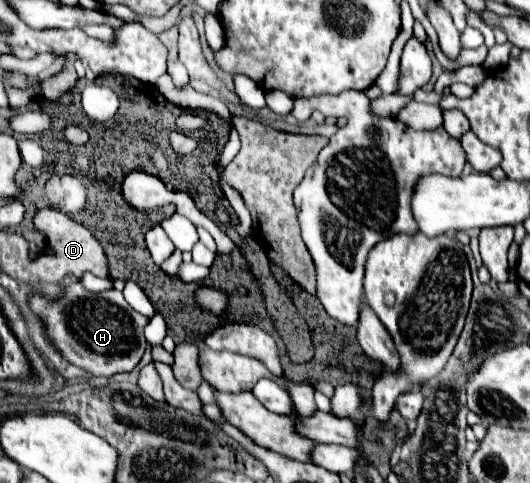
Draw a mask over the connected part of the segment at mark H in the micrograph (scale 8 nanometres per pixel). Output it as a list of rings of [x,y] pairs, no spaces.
[[[76,282],[68,286],[66,294],[56,302],[50,302],[44,296],[34,296],[32,308],[44,320],[48,338],[62,352],[62,356],[92,376],[112,376],[134,370],[148,346],[144,326],[150,322],[150,318],[138,314],[124,300],[122,292],[114,288],[94,294]]]

